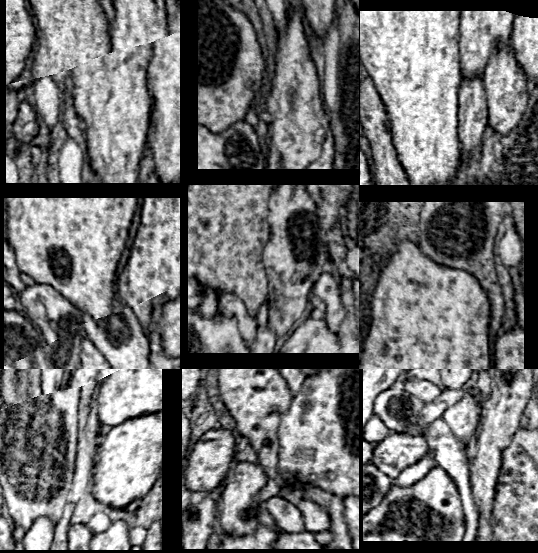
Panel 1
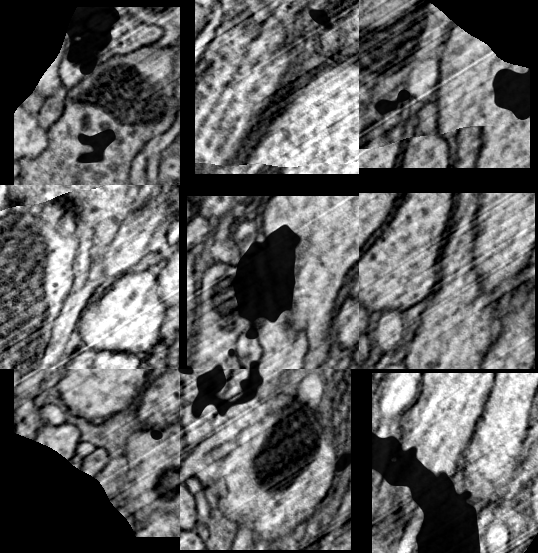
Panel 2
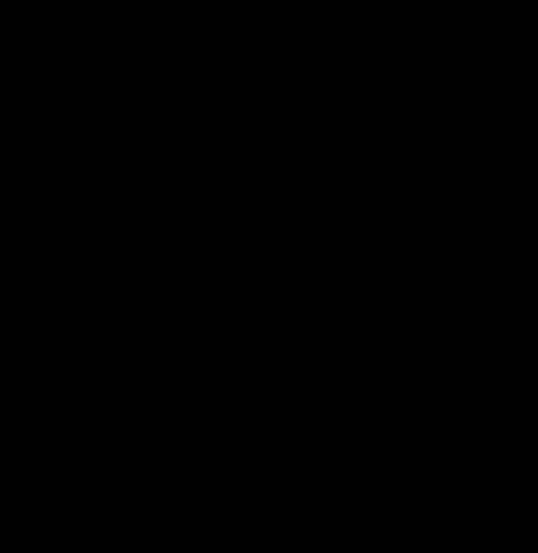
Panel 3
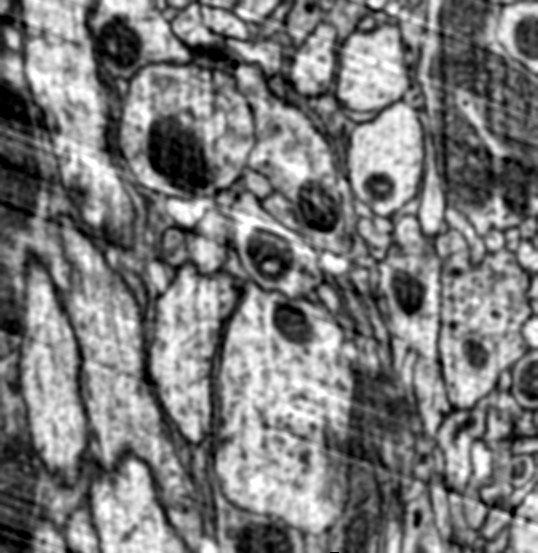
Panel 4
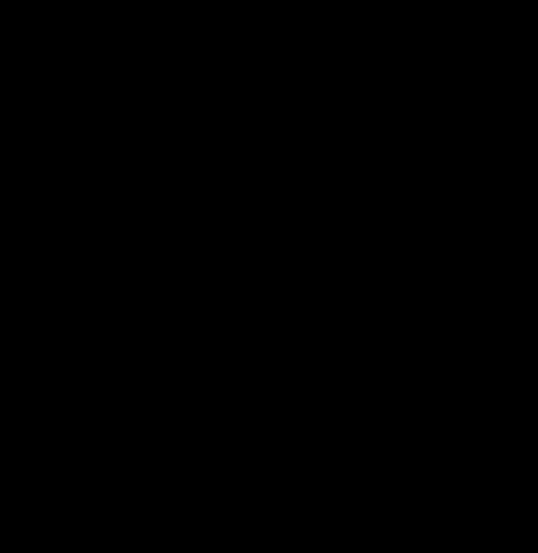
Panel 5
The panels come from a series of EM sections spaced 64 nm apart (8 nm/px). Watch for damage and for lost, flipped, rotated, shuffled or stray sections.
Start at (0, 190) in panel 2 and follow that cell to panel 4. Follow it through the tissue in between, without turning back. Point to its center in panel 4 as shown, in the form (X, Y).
(528, 258)

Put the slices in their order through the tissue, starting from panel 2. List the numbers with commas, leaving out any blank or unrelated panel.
2, 1, 4

